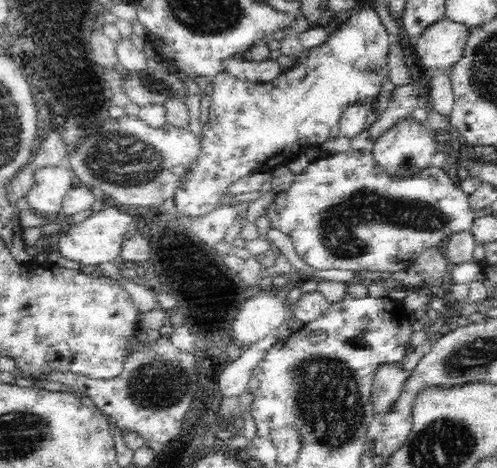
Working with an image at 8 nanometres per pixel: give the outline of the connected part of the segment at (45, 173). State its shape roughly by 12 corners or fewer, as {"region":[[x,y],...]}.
{"region":[[65,165],[35,167],[26,196],[44,218],[61,213],[73,187]]}

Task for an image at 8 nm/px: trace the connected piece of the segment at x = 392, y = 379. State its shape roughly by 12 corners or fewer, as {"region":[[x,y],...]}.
{"region":[[401,363],[382,366],[370,398],[374,416],[392,410],[407,378]]}

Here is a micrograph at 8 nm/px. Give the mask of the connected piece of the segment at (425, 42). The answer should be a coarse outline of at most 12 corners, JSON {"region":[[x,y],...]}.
{"region":[[448,18],[416,40],[422,66],[450,74],[469,26]]}

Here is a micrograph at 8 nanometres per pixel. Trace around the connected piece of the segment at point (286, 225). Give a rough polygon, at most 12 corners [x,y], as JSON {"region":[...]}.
{"region":[[323,154],[266,210],[318,270],[391,275],[471,230],[440,167]]}

